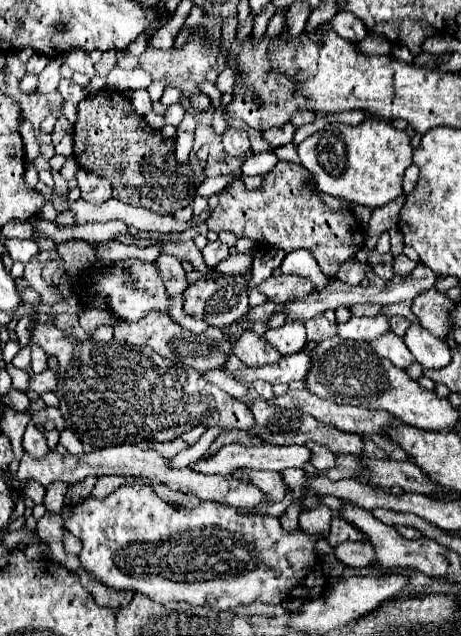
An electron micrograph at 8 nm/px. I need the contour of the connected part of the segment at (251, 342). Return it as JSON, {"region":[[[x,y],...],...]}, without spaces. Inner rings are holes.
{"region":[[[245,330],[239,340],[235,342],[233,354],[245,364],[245,366],[263,366],[263,364],[273,364],[281,358],[277,350],[273,350],[267,342],[259,346],[259,342],[265,342],[265,338],[257,338],[253,330]]]}

